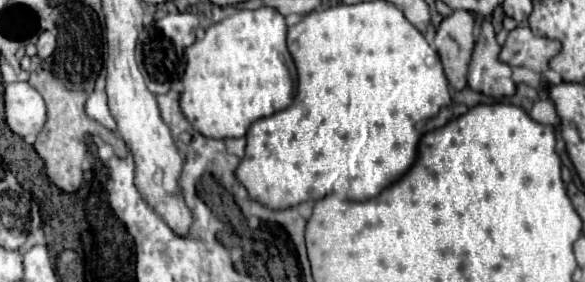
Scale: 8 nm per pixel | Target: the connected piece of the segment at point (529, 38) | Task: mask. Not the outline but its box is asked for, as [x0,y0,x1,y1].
[500,25,562,73]

